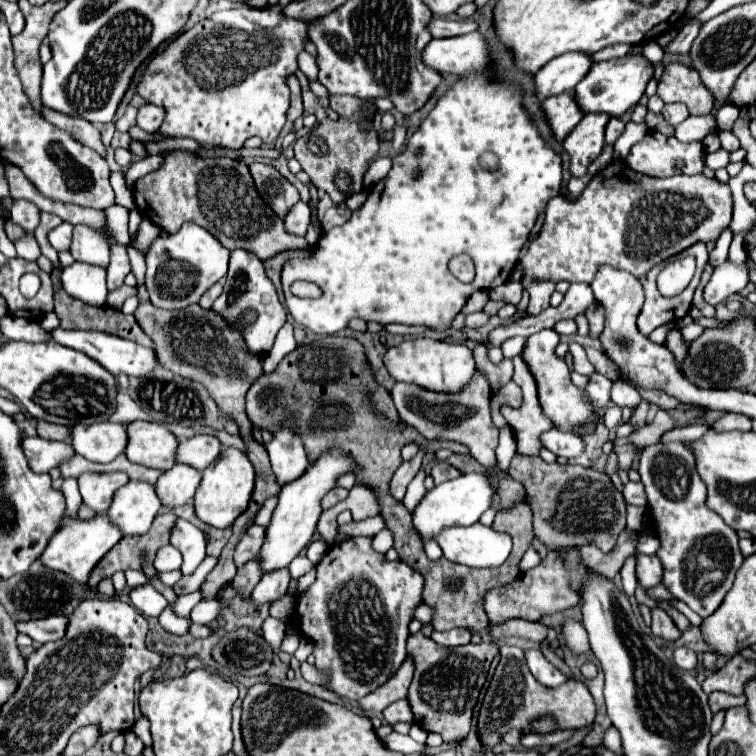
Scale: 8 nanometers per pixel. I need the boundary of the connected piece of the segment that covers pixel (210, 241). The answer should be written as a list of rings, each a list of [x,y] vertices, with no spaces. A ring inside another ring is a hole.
[[[185,222],[179,232],[169,234],[167,238],[157,238],[149,248],[145,286],[149,290],[151,304],[163,310],[183,310],[191,304],[197,304],[203,292],[227,274],[227,262],[227,248],[223,248],[195,222]]]

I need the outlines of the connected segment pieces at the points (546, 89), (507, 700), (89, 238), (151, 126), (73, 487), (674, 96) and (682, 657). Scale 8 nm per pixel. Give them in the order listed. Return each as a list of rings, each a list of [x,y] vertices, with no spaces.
[[[569,52],[565,56],[553,58],[535,74],[537,100],[543,102],[551,96],[571,92],[577,86],[577,82],[589,72],[591,64],[591,56],[581,56],[581,52]]]
[[[501,646],[501,662],[493,674],[477,718],[481,746],[485,750],[491,750],[513,728],[523,734],[531,734],[531,724],[539,716],[553,716],[559,730],[583,728],[595,722],[595,702],[587,686],[579,680],[567,680],[565,684],[561,684],[561,688],[545,688],[537,684],[527,668],[523,650],[515,646]]]
[[[85,226],[73,228],[71,254],[75,260],[85,262],[85,264],[95,264],[101,268],[109,266],[109,244],[107,244],[107,240],[99,232],[85,228]]]
[[[143,104],[137,112],[137,126],[143,128],[145,132],[157,132],[157,128],[161,126],[163,120],[163,110],[159,106],[153,104]]]
[[[67,478],[61,486],[61,490],[65,492],[65,498],[67,498],[67,516],[69,518],[77,518],[77,510],[79,506],[83,504],[81,500],[81,494],[77,490],[77,480],[75,478]]]
[[[679,62],[665,66],[657,96],[663,102],[685,104],[691,114],[709,114],[713,106],[713,96],[709,96],[709,90],[701,84],[697,72]]]
[[[677,648],[677,650],[673,652],[673,660],[675,660],[675,664],[677,664],[679,668],[683,668],[683,670],[693,670],[693,668],[697,666],[697,656],[695,656],[695,652],[689,650],[689,648]]]

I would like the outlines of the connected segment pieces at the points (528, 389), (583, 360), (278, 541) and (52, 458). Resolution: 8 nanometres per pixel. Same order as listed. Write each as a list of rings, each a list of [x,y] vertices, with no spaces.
[[[515,356],[513,364],[515,364],[513,382],[519,384],[519,388],[523,390],[523,406],[519,410],[501,406],[501,414],[515,432],[517,452],[525,454],[525,456],[539,456],[539,452],[543,448],[541,434],[551,430],[553,424],[549,424],[545,414],[541,412],[533,376],[529,376],[529,370],[525,368],[525,362],[521,360],[521,356]]]
[[[571,342],[569,344],[569,352],[573,354],[573,368],[579,372],[579,374],[585,374],[585,376],[591,376],[595,372],[593,364],[587,360],[587,354],[585,354],[585,348]]]
[[[329,450],[325,454],[321,454],[319,462],[315,466],[309,466],[305,476],[301,476],[301,480],[293,480],[293,484],[281,488],[279,492],[279,504],[273,512],[273,518],[269,522],[269,526],[265,528],[265,540],[263,546],[257,554],[259,566],[263,572],[273,572],[279,568],[287,568],[291,564],[293,558],[299,556],[299,552],[311,542],[311,536],[317,528],[317,520],[321,516],[321,498],[335,486],[335,480],[341,474],[349,474],[353,472],[355,462],[337,452],[337,450]]]
[[[25,438],[23,448],[29,456],[29,466],[33,466],[33,472],[49,472],[53,468],[61,468],[63,462],[75,456],[71,444],[43,438]]]

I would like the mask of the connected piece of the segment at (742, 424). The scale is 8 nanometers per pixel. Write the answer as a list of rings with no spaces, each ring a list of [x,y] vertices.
[[[725,414],[719,422],[713,424],[715,430],[751,430],[753,420],[741,414]]]

